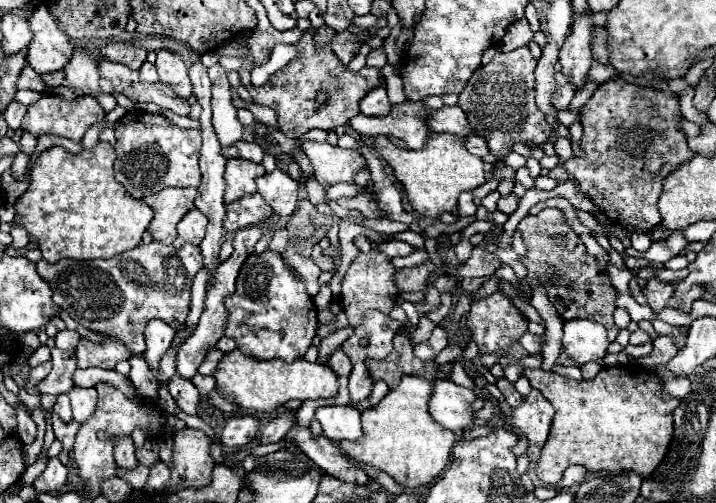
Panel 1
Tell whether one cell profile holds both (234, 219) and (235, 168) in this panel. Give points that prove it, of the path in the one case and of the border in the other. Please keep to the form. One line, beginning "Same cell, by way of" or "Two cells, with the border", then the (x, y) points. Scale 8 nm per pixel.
Two cells, with the border (225, 204), (236, 202), (238, 201), (238, 199), (244, 198), (246, 195), (253, 195), (257, 192)

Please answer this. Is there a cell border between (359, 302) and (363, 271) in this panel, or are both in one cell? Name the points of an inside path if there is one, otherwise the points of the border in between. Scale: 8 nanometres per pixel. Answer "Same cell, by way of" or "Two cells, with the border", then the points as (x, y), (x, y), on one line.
Same cell, by way of (363, 287)

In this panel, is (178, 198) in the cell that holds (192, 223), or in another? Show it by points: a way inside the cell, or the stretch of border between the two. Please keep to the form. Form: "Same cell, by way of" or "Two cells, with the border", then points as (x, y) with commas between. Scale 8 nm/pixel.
Two cells, with the border (173, 244), (177, 237), (177, 226), (179, 226), (180, 221), (182, 221), (184, 215), (187, 215), (193, 208), (195, 208)

